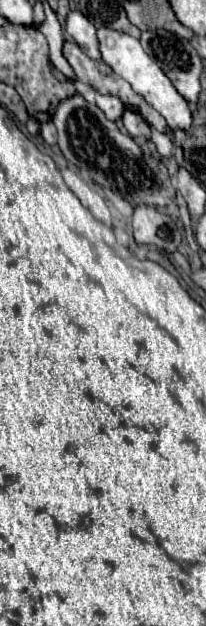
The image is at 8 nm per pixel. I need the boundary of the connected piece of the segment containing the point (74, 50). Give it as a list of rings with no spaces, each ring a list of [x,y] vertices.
[[[65,41],[63,55],[75,69],[79,81],[91,85],[95,91],[99,91],[103,95],[117,95],[125,103],[125,107],[141,113],[147,123],[155,125],[163,133],[171,131],[167,127],[163,115],[159,115],[141,95],[137,95],[125,79],[121,79],[117,73],[113,73],[113,69],[109,65],[91,61],[73,41]]]

